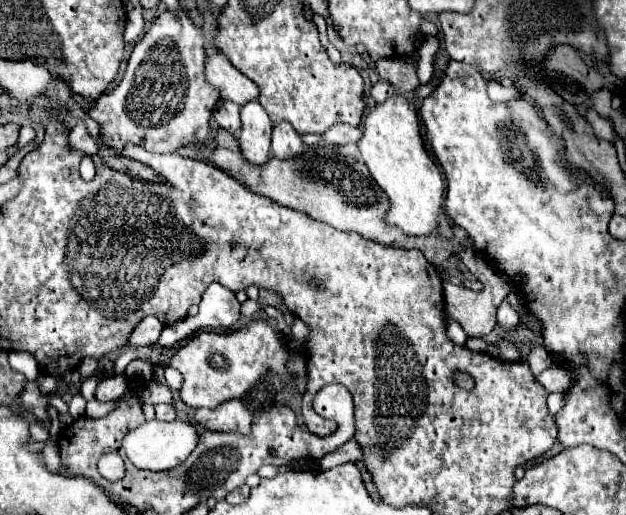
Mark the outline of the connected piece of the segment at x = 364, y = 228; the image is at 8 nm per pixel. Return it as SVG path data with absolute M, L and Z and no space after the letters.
M220 129L218 135L214 137L216 147L210 151L204 151L204 159L210 161L212 165L224 169L228 175L244 183L250 191L258 195L266 195L272 201L286 205L294 211L306 213L308 217L328 223L336 229L342 231L356 231L366 239L378 241L382 245L392 245L392 247L420 247L424 257L440 267L450 255L462 255L464 247L442 237L438 231L424 235L424 237L414 237L402 233L398 227L390 227L384 223L384 215L390 209L390 201L386 193L374 183L368 167L362 161L356 161L348 155L338 155L338 151L330 151L330 147L318 147L314 155L302 155L302 159L292 159L292 161L278 161L270 157L268 163L262 167L254 167L252 163L246 163L242 159L242 153L238 151L238 139L230 135L228 131Z

